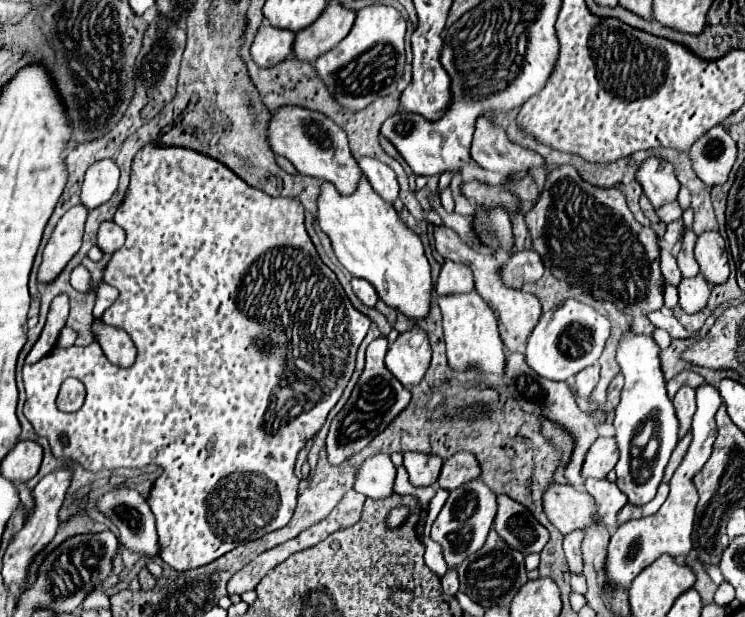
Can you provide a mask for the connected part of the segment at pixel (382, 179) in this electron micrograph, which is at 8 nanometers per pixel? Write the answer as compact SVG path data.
M360 158L358 164L364 176L370 180L372 188L382 196L382 200L386 200L388 204L394 204L398 198L398 180L394 170L374 158Z

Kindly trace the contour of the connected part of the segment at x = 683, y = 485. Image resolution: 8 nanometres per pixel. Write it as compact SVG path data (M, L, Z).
M704 382L696 388L696 402L698 402L698 410L696 410L694 420L692 420L694 438L692 438L692 444L690 444L682 464L678 466L678 470L674 472L674 476L670 480L670 494L668 494L666 502L652 516L644 516L644 518L638 518L638 520L624 522L622 526L616 528L616 532L610 538L608 556L606 556L606 578L612 584L616 584L618 588L630 588L632 580L646 566L650 566L656 558L660 558L662 554L668 554L668 556L676 558L676 556L688 554L692 550L690 532L692 532L694 510L696 510L696 502L698 502L698 492L696 492L696 486L692 484L692 478L702 470L702 466L706 464L706 460L712 452L712 444L716 440L714 414L718 412L718 406L720 406L722 398L718 396L716 386Z

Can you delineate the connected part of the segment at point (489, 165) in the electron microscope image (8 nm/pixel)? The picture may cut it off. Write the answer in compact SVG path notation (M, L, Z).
M478 118L476 122L472 158L482 168L502 174L505 180L530 168L546 168L540 154L512 144L500 126L490 124L486 118Z

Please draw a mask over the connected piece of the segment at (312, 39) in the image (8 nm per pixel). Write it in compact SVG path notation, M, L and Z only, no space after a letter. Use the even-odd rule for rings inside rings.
M330 2L314 24L296 32L292 48L294 56L300 62L314 64L318 56L322 56L326 50L332 50L342 38L348 36L354 18L356 12L342 8L338 2Z

